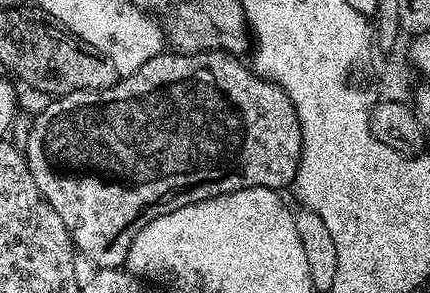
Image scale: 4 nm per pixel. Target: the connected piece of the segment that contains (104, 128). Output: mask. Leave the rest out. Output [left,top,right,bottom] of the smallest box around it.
[23,50,301,268]

